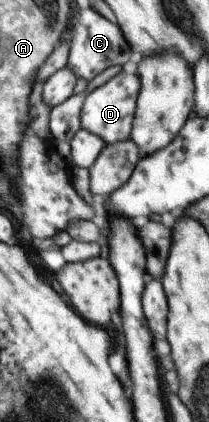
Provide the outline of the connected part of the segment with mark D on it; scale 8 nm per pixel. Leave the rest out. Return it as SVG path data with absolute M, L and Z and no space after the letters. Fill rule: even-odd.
M120 71L99 88L95 88L83 99L80 129L99 136L103 140L103 144L106 145L125 140L130 136L139 88L140 81L136 74L126 74L123 71Z

